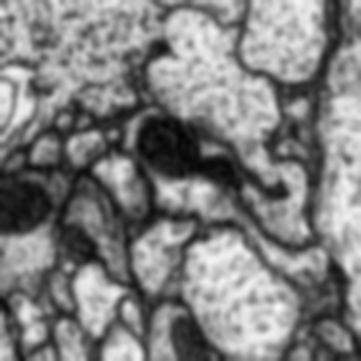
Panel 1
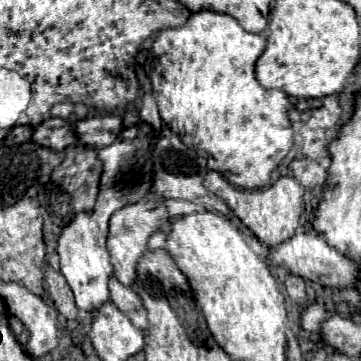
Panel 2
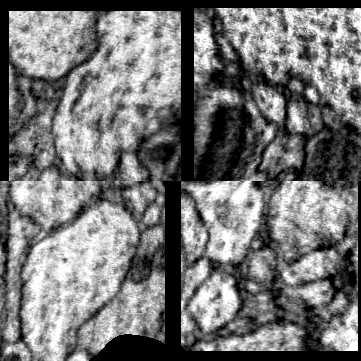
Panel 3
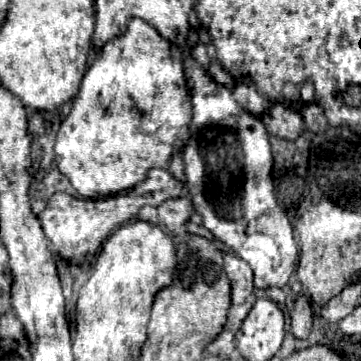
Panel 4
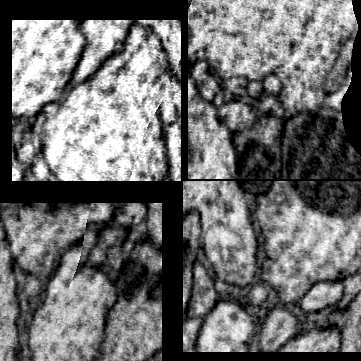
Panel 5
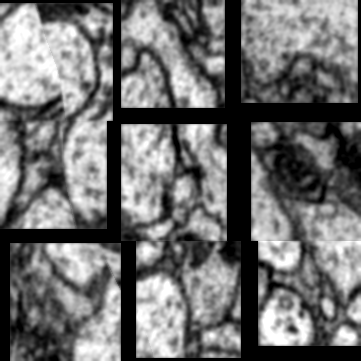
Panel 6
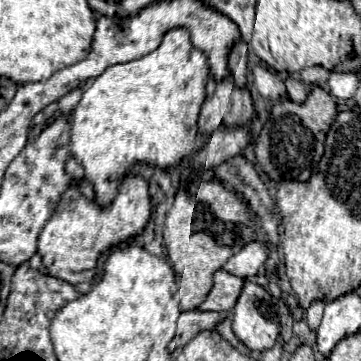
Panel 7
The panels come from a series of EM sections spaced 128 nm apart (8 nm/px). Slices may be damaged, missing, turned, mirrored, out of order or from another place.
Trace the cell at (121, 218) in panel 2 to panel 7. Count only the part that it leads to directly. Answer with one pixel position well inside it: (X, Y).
(226, 287)

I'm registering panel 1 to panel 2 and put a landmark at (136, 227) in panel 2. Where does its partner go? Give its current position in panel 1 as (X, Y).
(164, 258)

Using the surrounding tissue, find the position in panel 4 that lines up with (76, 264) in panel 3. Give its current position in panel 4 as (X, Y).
(120, 292)

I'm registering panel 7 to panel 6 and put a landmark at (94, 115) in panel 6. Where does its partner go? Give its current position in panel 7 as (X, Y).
(99, 71)

